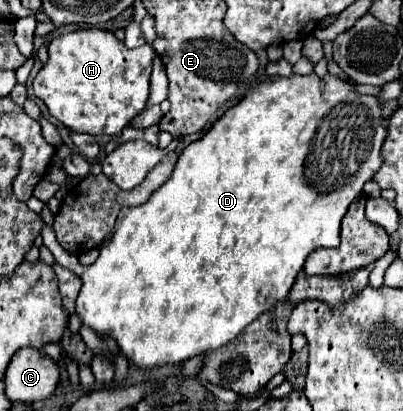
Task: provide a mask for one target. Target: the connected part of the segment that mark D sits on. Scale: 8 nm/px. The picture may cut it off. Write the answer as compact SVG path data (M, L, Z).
M315 73L291 75L291 77L271 77L269 81L255 85L241 99L241 103L231 107L221 119L217 119L215 125L199 141L193 141L191 145L187 145L181 151L169 181L165 181L165 185L161 185L161 189L157 189L157 193L153 193L145 205L139 205L133 209L121 209L121 213L117 215L115 231L113 231L111 239L107 239L99 247L99 257L93 265L81 265L75 255L65 253L57 245L53 227L47 223L43 225L43 231L41 231L43 243L49 247L49 251L53 253L57 263L61 263L63 267L67 267L69 271L73 271L75 275L81 277L83 287L81 287L77 303L75 303L75 313L79 315L79 319L85 327L89 327L97 335L107 333L111 339L115 339L119 353L139 369L153 369L153 367L169 365L169 363L183 363L195 355L201 355L201 353L219 349L221 345L227 345L249 323L253 323L259 315L271 313L275 309L275 305L287 297L297 273L303 269L307 255L319 247L337 247L339 245L339 225L341 225L343 215L347 213L347 207L361 193L363 185L381 167L379 151L381 151L385 133L387 133L387 129L385 129L383 117L381 117L381 103L377 99L369 99L369 95L359 95L357 91L351 89L349 83L345 83L333 75L325 75L323 79L319 79Z

